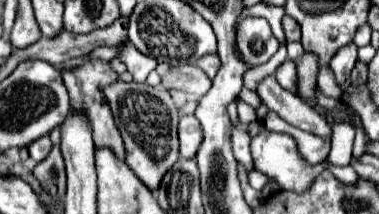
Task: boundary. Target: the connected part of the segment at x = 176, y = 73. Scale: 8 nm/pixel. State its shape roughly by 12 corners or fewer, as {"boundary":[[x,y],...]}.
{"boundary":[[157,64],[175,102],[199,102],[211,88],[193,64]]}

